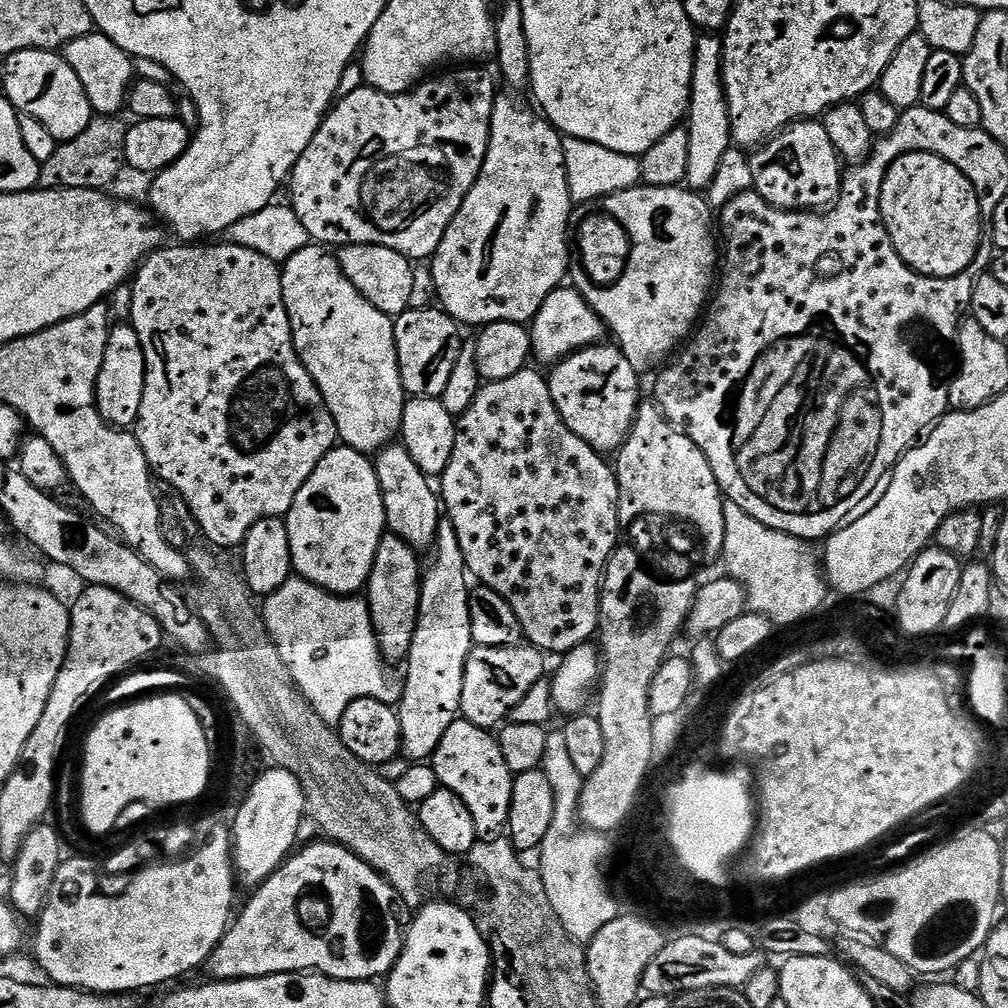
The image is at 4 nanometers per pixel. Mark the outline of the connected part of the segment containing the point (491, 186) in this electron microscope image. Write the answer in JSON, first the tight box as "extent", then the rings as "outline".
{"extent":[430,95,574,326],"outline":[[[497,95],[482,170],[430,260],[439,307],[464,326],[494,322],[527,325],[549,294],[565,283],[570,272],[570,221],[574,205],[566,178],[564,140],[543,115],[533,112],[512,96]]]}

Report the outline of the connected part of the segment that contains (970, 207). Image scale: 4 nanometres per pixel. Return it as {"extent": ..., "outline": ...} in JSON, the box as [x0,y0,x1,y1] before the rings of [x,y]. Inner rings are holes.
{"extent":[880,151,983,277],"outline":[[[924,151],[900,155],[891,164],[886,178],[883,179],[880,209],[895,252],[911,269],[923,276],[954,277],[965,272],[977,256],[983,236],[983,224],[975,181],[962,174],[953,163],[947,162],[940,155]]]}

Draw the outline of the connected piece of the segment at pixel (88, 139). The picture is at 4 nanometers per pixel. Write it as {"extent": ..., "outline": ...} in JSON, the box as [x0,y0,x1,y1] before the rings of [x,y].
{"extent":[40,115,129,190],"outline":[[[93,115],[90,126],[78,134],[78,138],[57,143],[54,155],[50,162],[40,165],[40,188],[95,188],[97,190],[107,189],[107,184],[112,184],[120,176],[120,171],[125,171],[124,151],[126,150],[126,134],[129,125],[123,124],[116,116]]]}

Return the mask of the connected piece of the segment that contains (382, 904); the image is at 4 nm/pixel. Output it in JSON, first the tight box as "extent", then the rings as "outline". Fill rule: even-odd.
{"extent":[206,843,406,981],"outline":[[[323,843],[301,847],[270,879],[255,889],[256,897],[241,912],[239,909],[208,958],[206,971],[211,979],[245,980],[283,972],[310,971],[335,980],[375,981],[387,977],[402,954],[406,935],[405,925],[400,925],[400,916],[396,913],[396,891],[361,856],[343,844]]]}

